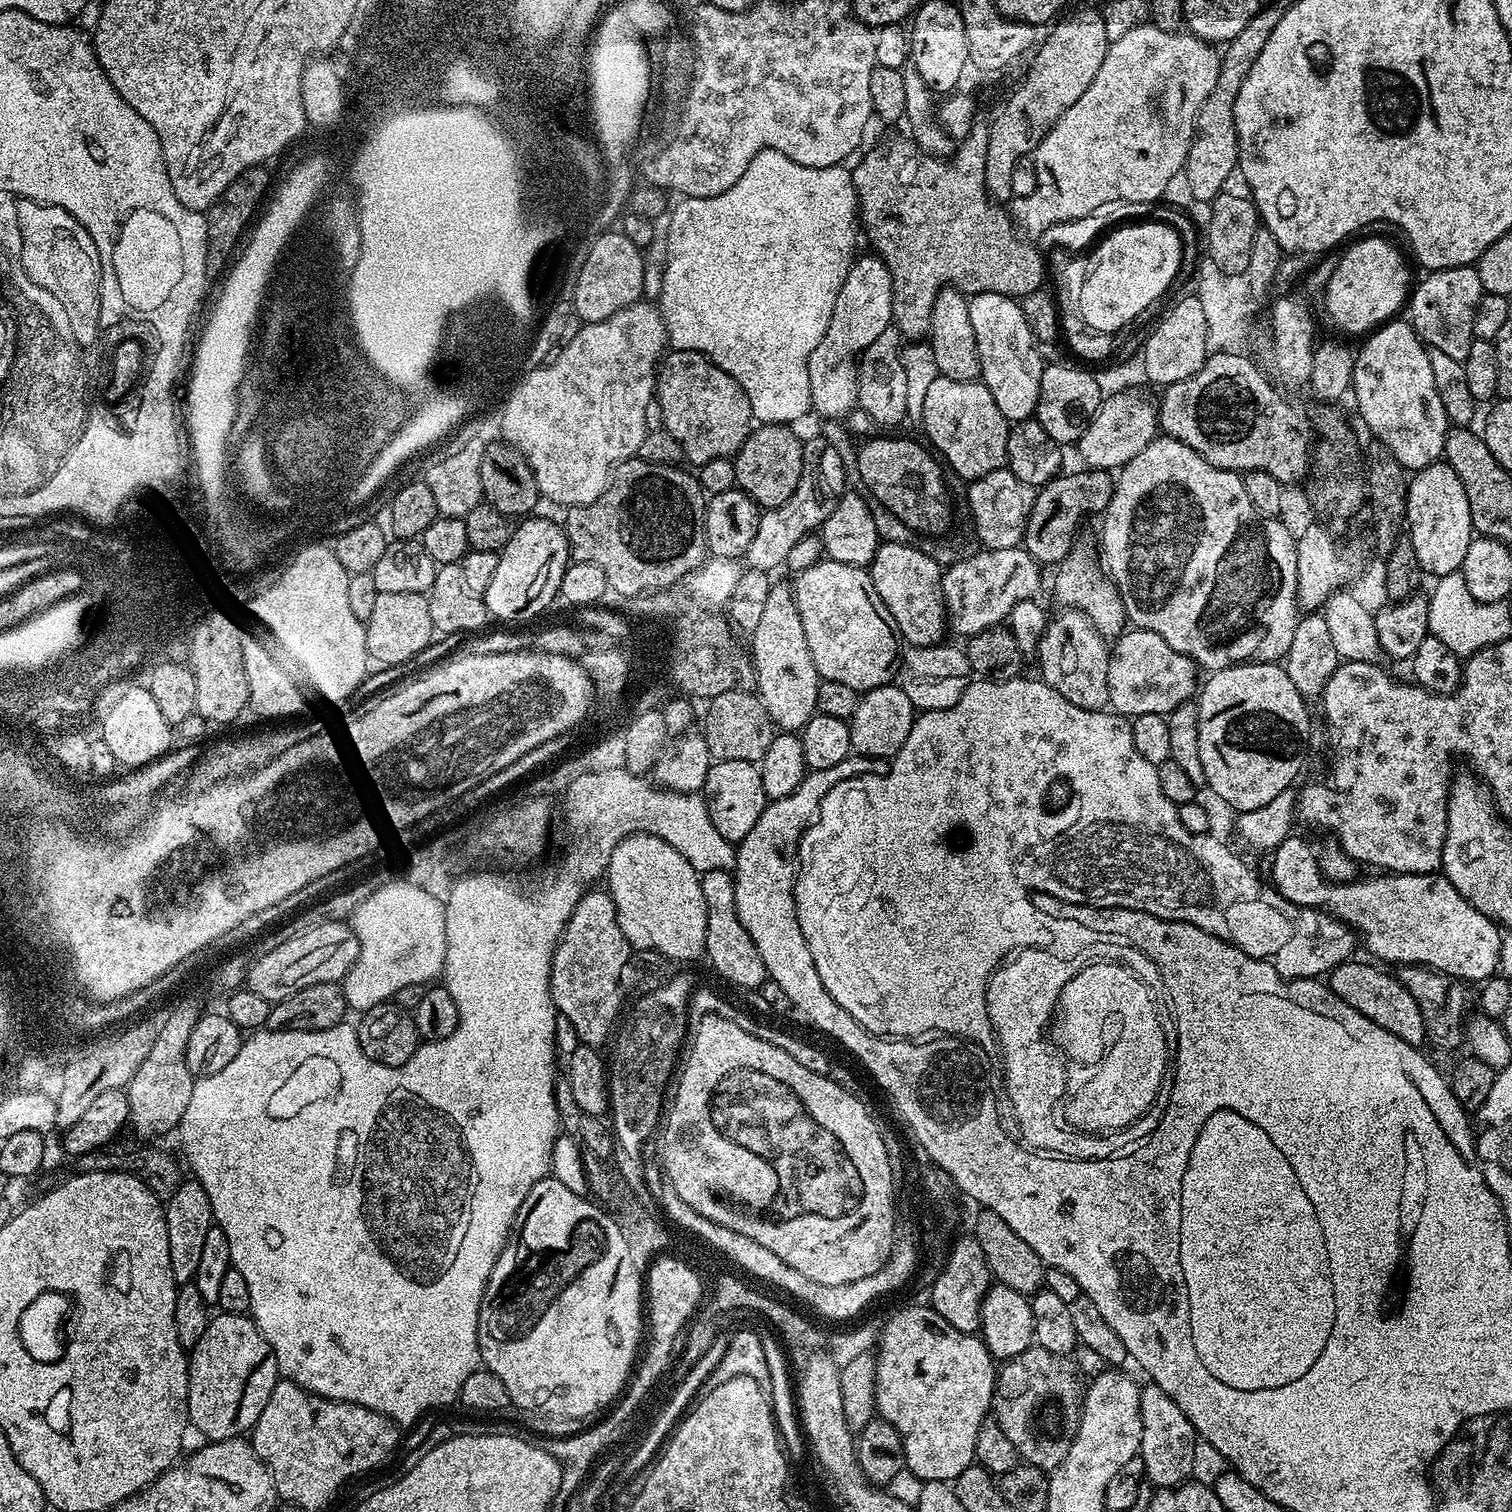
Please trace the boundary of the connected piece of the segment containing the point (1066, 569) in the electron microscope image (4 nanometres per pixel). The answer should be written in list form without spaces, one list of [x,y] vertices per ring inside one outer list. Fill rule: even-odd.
[[[1080,544],[1077,548],[1069,547],[1068,557],[1055,565],[1054,572],[1056,581],[1052,584],[1052,596],[1060,603],[1061,609],[1086,614],[1086,618],[1090,618],[1090,622],[1105,638],[1119,637],[1125,631],[1124,603],[1116,583],[1102,567],[1095,547],[1092,549],[1088,544]]]

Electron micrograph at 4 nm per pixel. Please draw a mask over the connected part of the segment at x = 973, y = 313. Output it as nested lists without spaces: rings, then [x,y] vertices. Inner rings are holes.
[[[977,292],[968,300],[970,306],[970,322],[974,326],[974,338],[978,342],[978,358],[980,359],[980,374],[979,379],[990,390],[990,394],[994,394],[994,402],[998,402],[998,410],[1002,410],[1004,417],[1010,422],[1017,420],[1027,420],[1035,413],[1038,406],[1038,394],[1042,386],[1042,374],[1044,373],[1045,357],[1042,358],[1041,349],[1036,343],[1036,335],[1030,330],[1030,326],[1026,322],[1026,314],[1019,306],[1019,303],[1013,297],[1003,296],[1002,294],[990,294],[989,292]]]

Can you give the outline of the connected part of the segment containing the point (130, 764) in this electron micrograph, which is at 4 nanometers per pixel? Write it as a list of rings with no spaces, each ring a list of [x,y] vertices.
[[[136,682],[125,688],[128,689],[109,706],[102,728],[112,743],[110,754],[117,756],[117,765],[125,764],[124,768],[131,770],[166,755],[174,744],[174,728],[158,710],[158,702],[154,702],[154,694],[150,694],[147,686]]]

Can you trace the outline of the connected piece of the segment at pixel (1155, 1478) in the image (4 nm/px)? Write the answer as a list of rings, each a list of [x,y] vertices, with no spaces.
[[[1151,1382],[1140,1389],[1140,1413],[1142,1438],[1138,1455],[1145,1462],[1147,1483],[1157,1489],[1176,1488],[1179,1484],[1189,1483],[1194,1470],[1194,1442],[1198,1438],[1190,1418],[1178,1410],[1178,1402],[1174,1402],[1166,1390]]]

